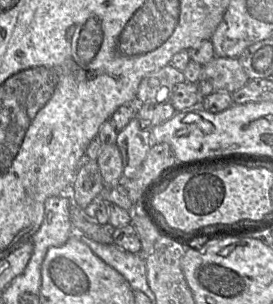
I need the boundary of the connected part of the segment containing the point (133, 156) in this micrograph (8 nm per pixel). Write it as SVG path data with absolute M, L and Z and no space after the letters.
M135 117L118 132L116 144L122 156L123 179L133 179L153 145L150 129L143 128Z

